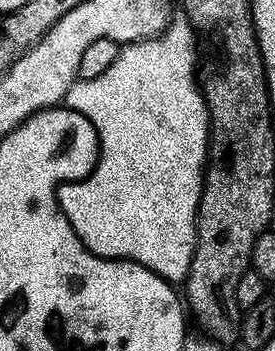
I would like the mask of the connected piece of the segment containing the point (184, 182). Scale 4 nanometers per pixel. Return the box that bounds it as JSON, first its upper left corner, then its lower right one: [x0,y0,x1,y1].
[58,19,210,282]

